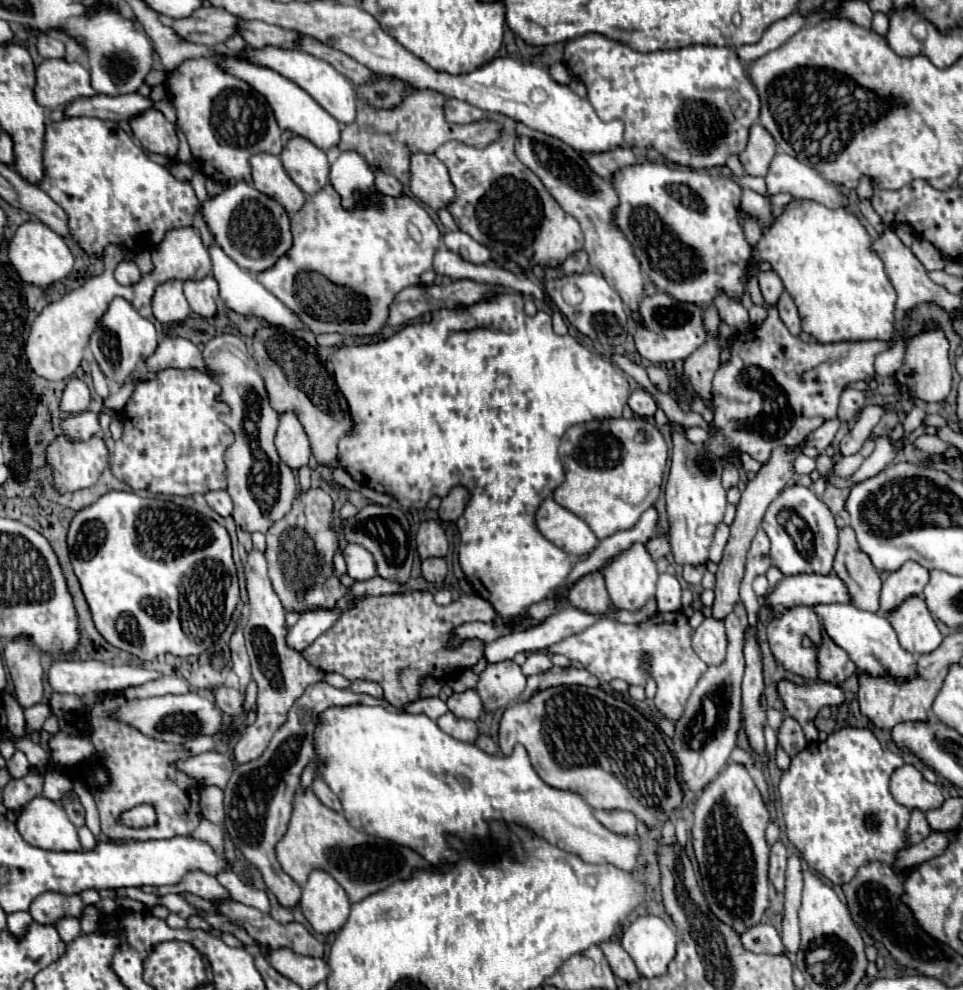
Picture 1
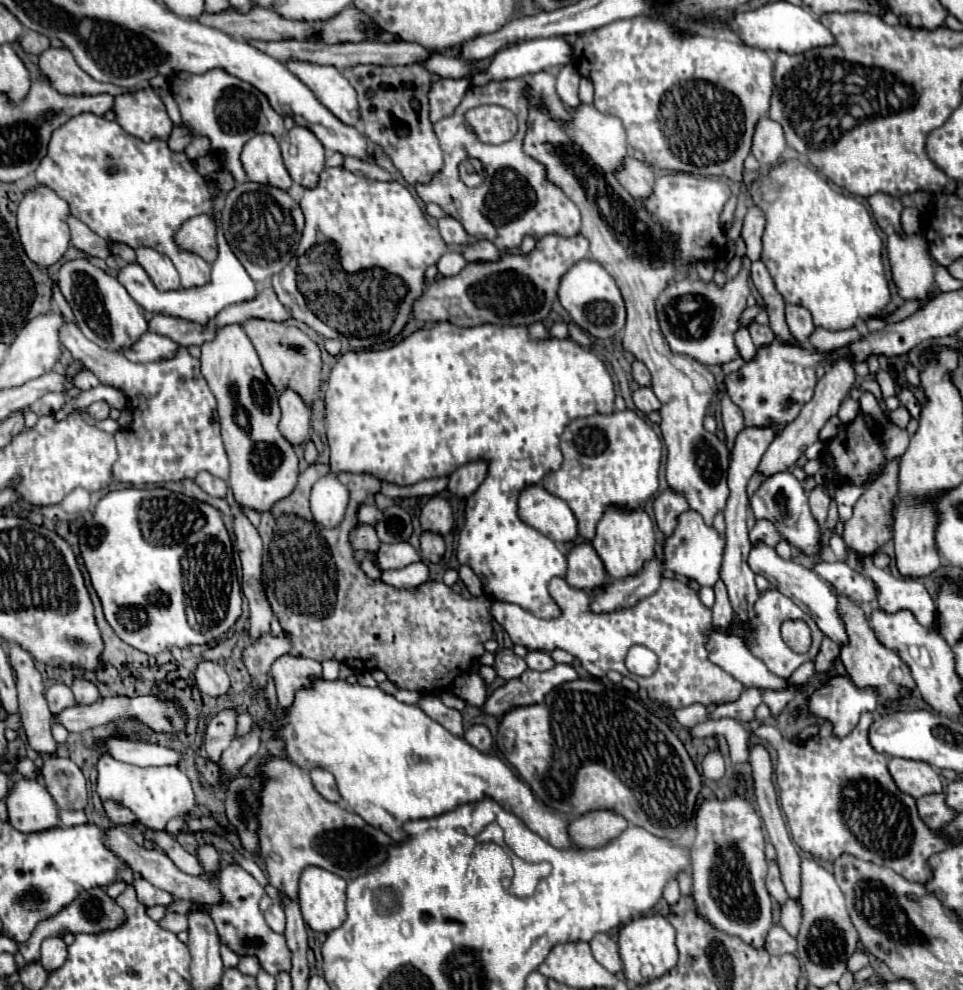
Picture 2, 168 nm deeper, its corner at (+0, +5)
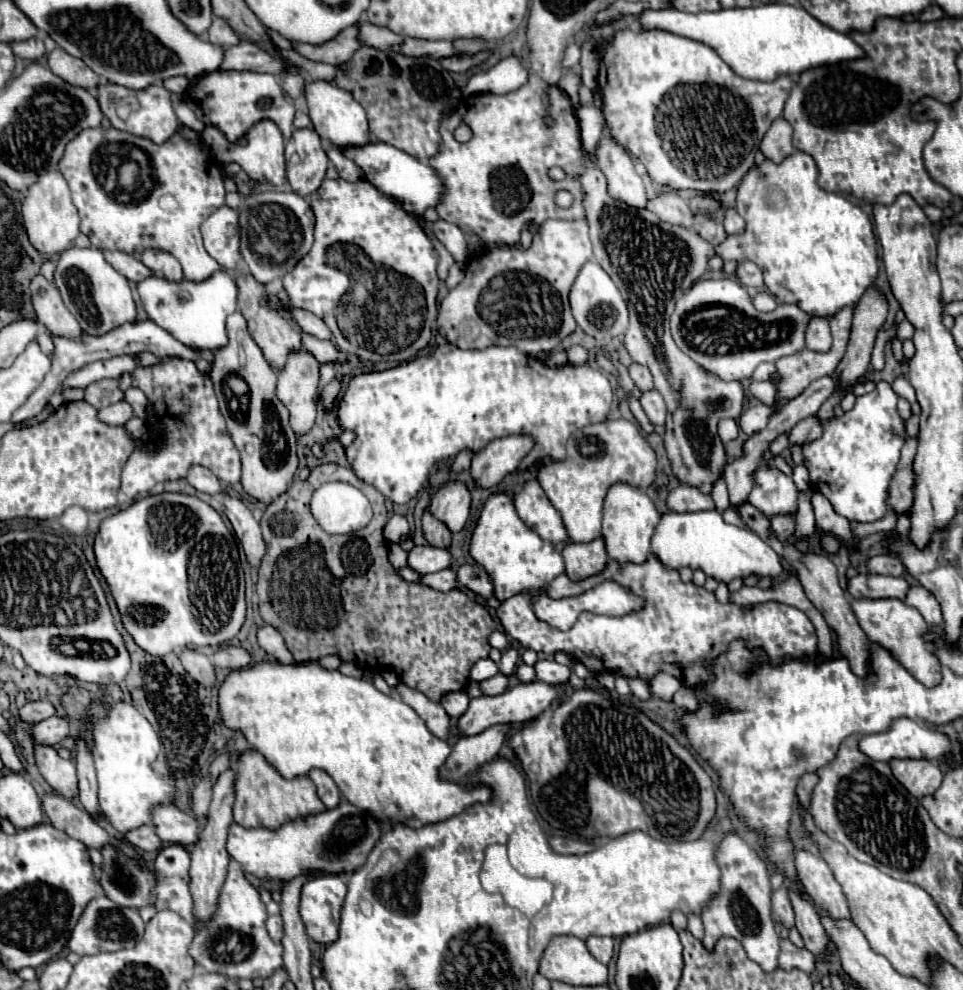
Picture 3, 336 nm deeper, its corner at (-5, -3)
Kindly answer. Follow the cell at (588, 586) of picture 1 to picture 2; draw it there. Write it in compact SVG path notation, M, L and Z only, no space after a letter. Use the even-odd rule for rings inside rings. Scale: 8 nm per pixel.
M590 542L576 544L568 552L568 570L566 570L566 582L572 588L582 590L594 590L604 586L606 580L606 568L596 554L594 546Z

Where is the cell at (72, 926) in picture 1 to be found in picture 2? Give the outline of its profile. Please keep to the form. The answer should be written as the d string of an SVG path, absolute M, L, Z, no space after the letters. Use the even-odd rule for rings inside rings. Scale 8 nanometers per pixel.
M48 938L42 942L42 956L40 956L40 964L46 972L54 972L58 970L64 962L66 962L66 944L62 938Z

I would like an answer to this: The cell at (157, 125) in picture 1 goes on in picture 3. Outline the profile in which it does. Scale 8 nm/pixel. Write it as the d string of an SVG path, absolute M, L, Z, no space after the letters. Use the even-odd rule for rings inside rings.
M103 84L103 86L99 86L97 100L99 100L103 114L111 120L113 128L141 136L141 138L147 138L155 144L167 142L179 128L179 120L171 108L169 92L163 86L147 86L139 92L135 92L135 90L123 88L123 86Z

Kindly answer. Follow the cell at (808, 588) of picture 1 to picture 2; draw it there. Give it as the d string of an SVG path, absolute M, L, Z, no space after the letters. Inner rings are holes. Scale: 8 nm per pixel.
M818 562L814 566L814 572L824 578L828 584L836 588L836 592L848 596L854 602L872 602L878 596L878 590L874 582L864 576L858 568L854 568L848 562Z

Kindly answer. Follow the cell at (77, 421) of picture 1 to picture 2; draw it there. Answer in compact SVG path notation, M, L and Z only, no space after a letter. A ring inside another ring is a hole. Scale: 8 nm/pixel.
M94 402L86 408L86 412L94 420L106 420L110 416L110 406L108 406L108 402Z

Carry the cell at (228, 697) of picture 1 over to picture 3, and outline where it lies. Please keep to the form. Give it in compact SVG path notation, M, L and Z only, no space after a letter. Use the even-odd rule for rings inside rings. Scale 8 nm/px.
M183 650L181 652L181 662L185 670L195 678L203 688L211 690L215 686L215 666L211 658L195 652L195 650Z

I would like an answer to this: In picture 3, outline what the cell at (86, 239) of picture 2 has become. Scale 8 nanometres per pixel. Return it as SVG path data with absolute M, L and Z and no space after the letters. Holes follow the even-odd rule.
M103 250L105 260L119 272L123 274L127 280L131 282L141 282L143 278L151 276L153 272L147 270L147 266L143 266L139 260L135 260L133 256L125 254L125 252L111 252L111 250Z

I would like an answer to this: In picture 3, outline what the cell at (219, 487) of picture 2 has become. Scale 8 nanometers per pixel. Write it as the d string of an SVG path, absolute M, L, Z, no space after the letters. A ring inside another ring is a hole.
M193 466L191 474L187 476L187 482L193 488L197 488L199 492L205 492L205 494L211 494L211 496L217 496L217 494L223 492L215 474L211 474L211 470L207 470L203 466Z

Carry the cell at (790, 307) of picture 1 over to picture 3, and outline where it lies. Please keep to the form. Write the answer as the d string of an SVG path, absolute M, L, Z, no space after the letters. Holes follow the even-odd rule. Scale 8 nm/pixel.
M811 318L807 324L807 330L805 330L805 344L813 352L829 352L829 348L831 348L829 320Z

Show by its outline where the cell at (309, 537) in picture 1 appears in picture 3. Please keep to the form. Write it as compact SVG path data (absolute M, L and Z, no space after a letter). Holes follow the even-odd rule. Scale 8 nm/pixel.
M319 464L317 468L313 468L307 480L297 480L291 490L287 490L287 494L281 494L275 502L271 502L261 518L267 554L263 556L263 562L259 566L257 580L259 612L267 624L281 632L295 660L307 662L333 654L343 662L357 662L359 668L369 672L381 672L389 668L403 684L423 692L429 700L439 702L445 694L467 688L471 666L477 660L489 656L489 636L495 630L495 622L485 610L485 606L467 598L467 594L459 588L449 592L437 592L429 586L401 580L387 560L387 542L383 538L385 520L385 496L375 486L359 480L353 470L337 464ZM331 480L347 482L359 488L369 498L373 506L373 518L367 528L351 536L329 536L313 520L309 512L311 494L321 484Z

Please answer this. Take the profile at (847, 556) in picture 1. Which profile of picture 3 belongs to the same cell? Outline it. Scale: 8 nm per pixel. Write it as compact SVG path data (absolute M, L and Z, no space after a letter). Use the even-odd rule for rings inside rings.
M907 438L901 450L901 462L897 466L897 472L891 478L889 484L889 498L887 498L887 506L891 512L895 512L897 516L907 514L913 502L913 458L915 458L915 450L917 450L917 440L915 438Z

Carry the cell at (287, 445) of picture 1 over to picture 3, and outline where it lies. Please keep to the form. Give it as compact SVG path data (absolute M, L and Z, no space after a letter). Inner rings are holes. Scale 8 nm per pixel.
M301 350L289 356L287 366L279 372L277 396L291 414L291 428L297 436L311 430L317 416L319 362L313 354Z

